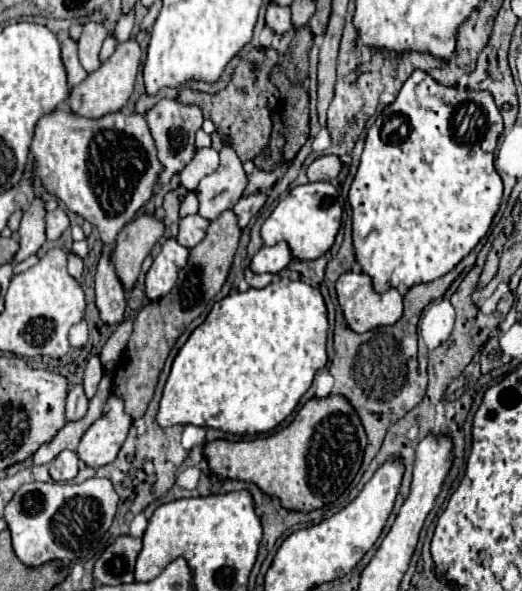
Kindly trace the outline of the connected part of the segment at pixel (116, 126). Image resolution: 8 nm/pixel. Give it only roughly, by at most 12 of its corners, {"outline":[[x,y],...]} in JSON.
{"outline":[[145,116],[39,120],[35,176],[99,230],[95,304],[123,322],[109,254],[161,172]]}

